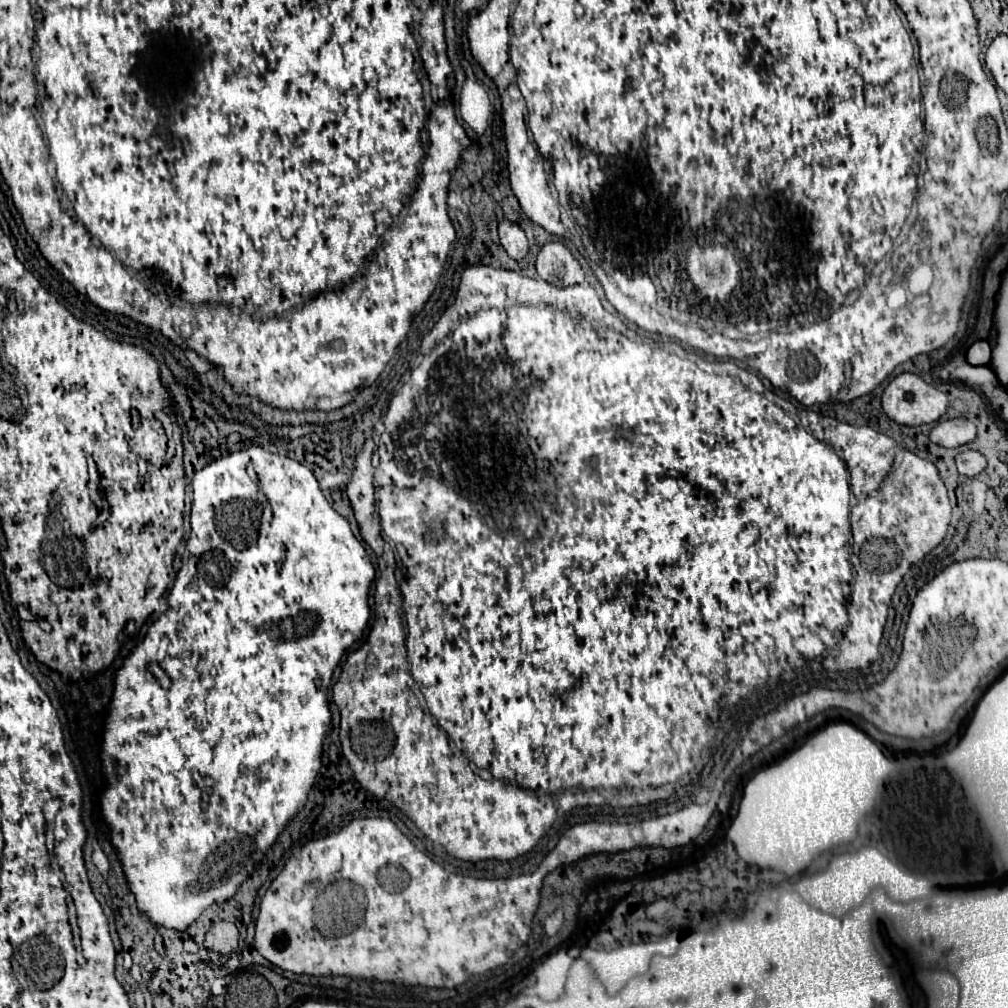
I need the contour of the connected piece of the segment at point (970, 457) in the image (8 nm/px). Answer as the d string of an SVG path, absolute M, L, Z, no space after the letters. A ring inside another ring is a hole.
M963 451L963 453L959 453L955 457L955 463L957 463L957 471L961 475L965 475L965 477L979 475L985 469L985 465L987 465L985 457L981 453L977 453L977 451Z

